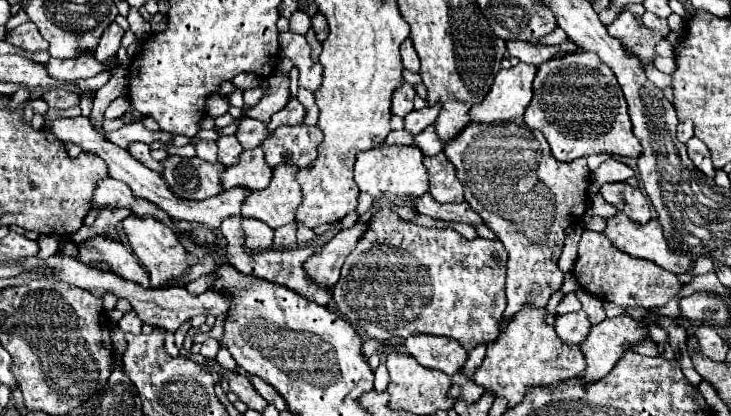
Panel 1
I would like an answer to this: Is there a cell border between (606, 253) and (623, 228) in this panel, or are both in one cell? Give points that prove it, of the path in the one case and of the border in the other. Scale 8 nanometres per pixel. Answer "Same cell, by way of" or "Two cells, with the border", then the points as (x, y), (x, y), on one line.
Two cells, with the border (602, 233), (602, 236), (607, 237), (613, 244), (613, 247), (623, 250), (623, 253), (627, 253), (631, 257), (652, 261), (663, 268)

